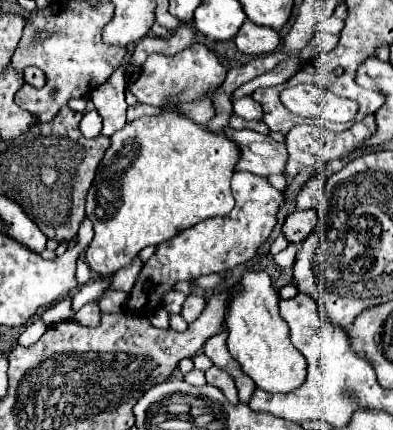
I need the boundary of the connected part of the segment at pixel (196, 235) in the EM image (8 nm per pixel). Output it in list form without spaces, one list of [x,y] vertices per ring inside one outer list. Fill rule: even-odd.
[[[235,172],[231,180],[231,190],[235,198],[235,208],[227,216],[207,218],[207,222],[199,222],[191,230],[183,230],[175,238],[157,246],[157,252],[143,266],[131,294],[127,300],[127,308],[137,314],[149,314],[159,306],[163,294],[173,288],[179,280],[191,280],[203,274],[223,272],[237,264],[243,264],[255,256],[259,246],[267,242],[275,224],[277,210],[285,202],[283,192],[275,190],[267,178],[259,178],[251,172]]]

